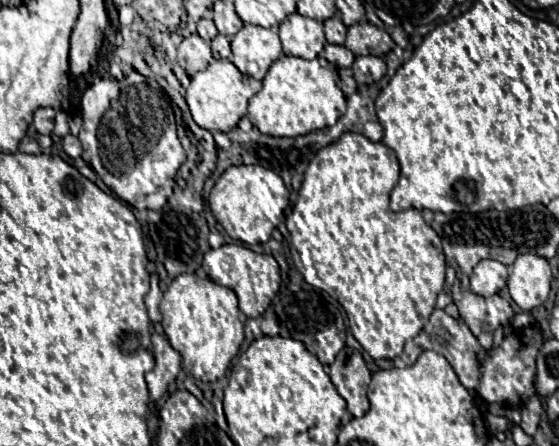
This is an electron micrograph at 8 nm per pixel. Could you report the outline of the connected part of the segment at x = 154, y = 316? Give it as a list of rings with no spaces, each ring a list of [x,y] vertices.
[[[156,273],[150,275],[150,289],[145,296],[145,305],[149,320],[152,324],[162,321],[162,315],[159,310],[163,292],[159,287],[159,279]]]

